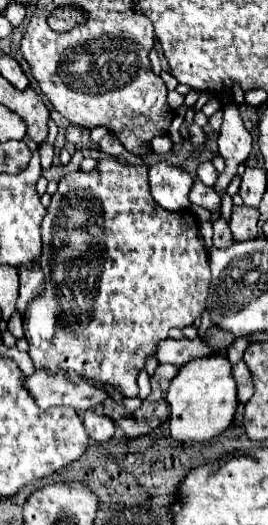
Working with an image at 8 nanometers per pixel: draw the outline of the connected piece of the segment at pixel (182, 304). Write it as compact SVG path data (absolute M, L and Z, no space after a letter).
M106 159L106 161L100 161L94 171L66 173L60 179L58 191L52 195L52 203L48 207L44 221L42 221L44 249L42 249L42 257L40 257L40 267L44 269L46 289L40 297L30 301L30 305L24 313L24 335L28 339L28 345L30 345L28 353L30 353L36 369L46 367L52 371L58 371L58 369L76 371L84 379L94 379L96 383L108 383L120 393L138 393L138 383L136 383L138 371L144 367L146 357L156 351L158 341L166 339L168 331L172 327L184 329L186 325L192 325L194 319L200 317L202 311L206 309L206 299L208 299L212 275L210 275L210 267L208 267L208 251L196 239L196 231L198 231L198 219L190 209L166 211L152 199L150 187L148 187L148 167L146 165L142 165L142 167L122 165L118 161Z

